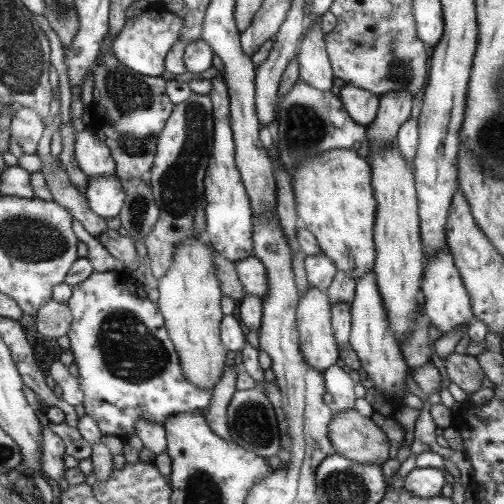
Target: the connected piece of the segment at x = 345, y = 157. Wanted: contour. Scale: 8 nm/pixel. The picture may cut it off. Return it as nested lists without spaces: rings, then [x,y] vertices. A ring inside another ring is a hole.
[[[340,148],[302,160],[296,164],[296,170],[291,173],[296,211],[305,224],[304,228],[317,239],[322,253],[332,259],[336,269],[348,274],[356,282],[375,268],[374,229],[378,201],[375,199],[374,177],[371,172],[370,161],[352,150]]]

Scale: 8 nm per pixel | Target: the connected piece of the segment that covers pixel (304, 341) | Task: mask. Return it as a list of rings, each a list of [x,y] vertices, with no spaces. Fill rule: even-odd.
[[[310,286],[298,310],[300,346],[312,368],[326,371],[340,357],[332,324],[331,300],[325,290]]]

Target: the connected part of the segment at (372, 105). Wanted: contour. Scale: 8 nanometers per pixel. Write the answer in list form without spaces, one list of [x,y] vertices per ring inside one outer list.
[[[344,82],[340,90],[340,98],[344,101],[344,108],[347,108],[352,120],[357,124],[368,128],[369,124],[376,118],[379,96],[372,94],[370,90],[356,88],[356,86]]]

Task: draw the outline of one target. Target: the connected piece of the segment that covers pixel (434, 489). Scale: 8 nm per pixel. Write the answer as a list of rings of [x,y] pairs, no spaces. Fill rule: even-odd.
[[[414,468],[403,479],[402,490],[418,498],[434,497],[441,494],[446,485],[444,472],[438,468]]]

